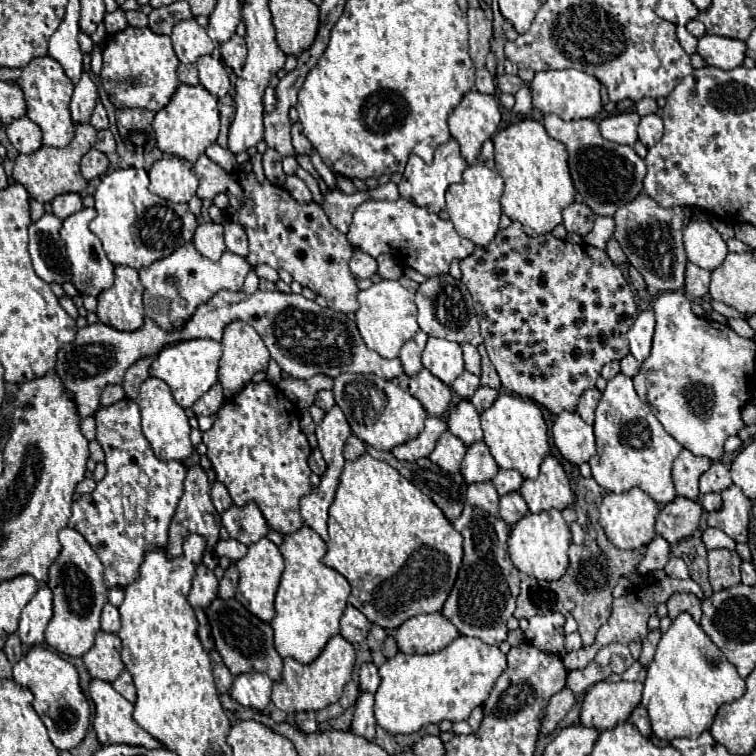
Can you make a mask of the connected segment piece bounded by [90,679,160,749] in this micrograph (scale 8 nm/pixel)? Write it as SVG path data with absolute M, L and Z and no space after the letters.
M92 679L90 697L96 707L94 731L102 745L126 743L126 745L140 745L148 749L160 747L160 743L142 727L138 727L136 721L132 719L134 705L126 701L120 693L116 693L108 681Z

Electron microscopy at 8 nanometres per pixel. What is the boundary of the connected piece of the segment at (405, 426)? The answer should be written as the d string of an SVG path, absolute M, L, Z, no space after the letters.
M342 373L334 379L334 397L336 405L346 415L352 433L374 449L390 451L396 445L414 439L426 419L426 409L422 403L404 391L396 381L380 379L376 375L360 375L360 373Z

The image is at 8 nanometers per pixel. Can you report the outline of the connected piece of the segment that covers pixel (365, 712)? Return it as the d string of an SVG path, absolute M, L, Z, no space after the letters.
M364 691L360 693L358 701L356 701L356 709L354 709L354 719L352 719L352 727L350 731L366 737L368 741L374 739L374 729L376 729L376 719L374 719L374 695Z

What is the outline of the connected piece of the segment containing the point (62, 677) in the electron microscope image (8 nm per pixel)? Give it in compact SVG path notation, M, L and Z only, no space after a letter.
M32 647L16 665L14 665L14 681L34 693L34 709L44 721L50 741L60 749L68 751L76 747L90 725L90 705L84 693L78 689L78 673L76 667L64 661L60 655L44 649Z

